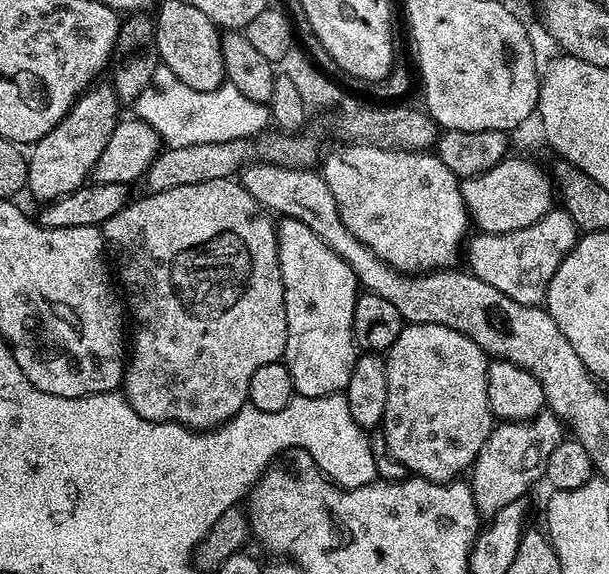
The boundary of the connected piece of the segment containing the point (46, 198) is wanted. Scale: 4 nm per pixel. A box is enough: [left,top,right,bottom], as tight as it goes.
[27,84,122,204]

